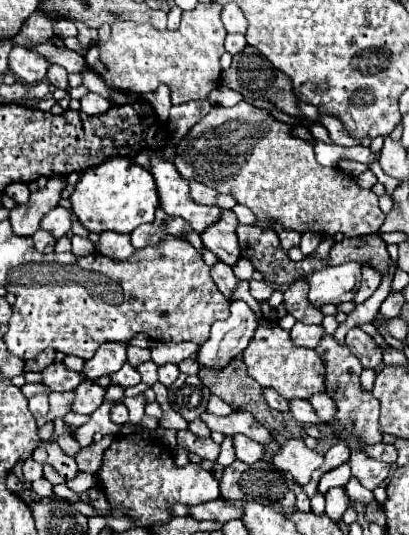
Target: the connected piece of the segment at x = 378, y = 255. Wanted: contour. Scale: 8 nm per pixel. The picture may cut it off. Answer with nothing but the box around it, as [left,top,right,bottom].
[324,235,388,275]

